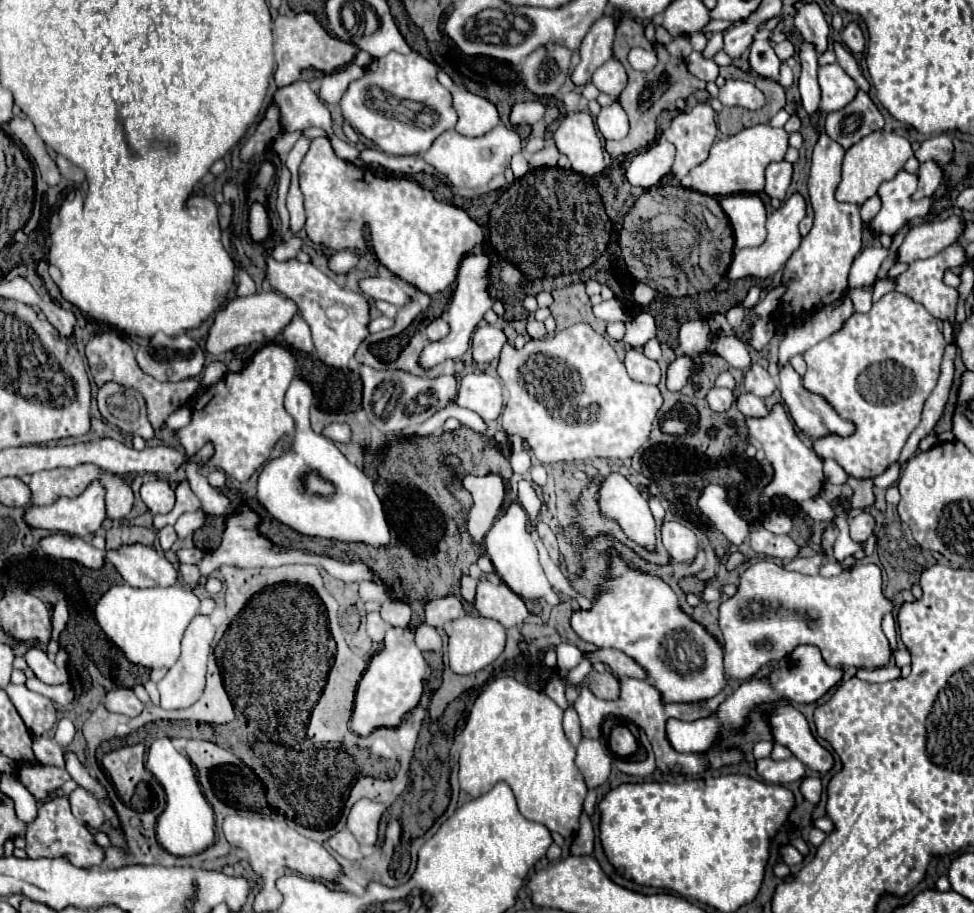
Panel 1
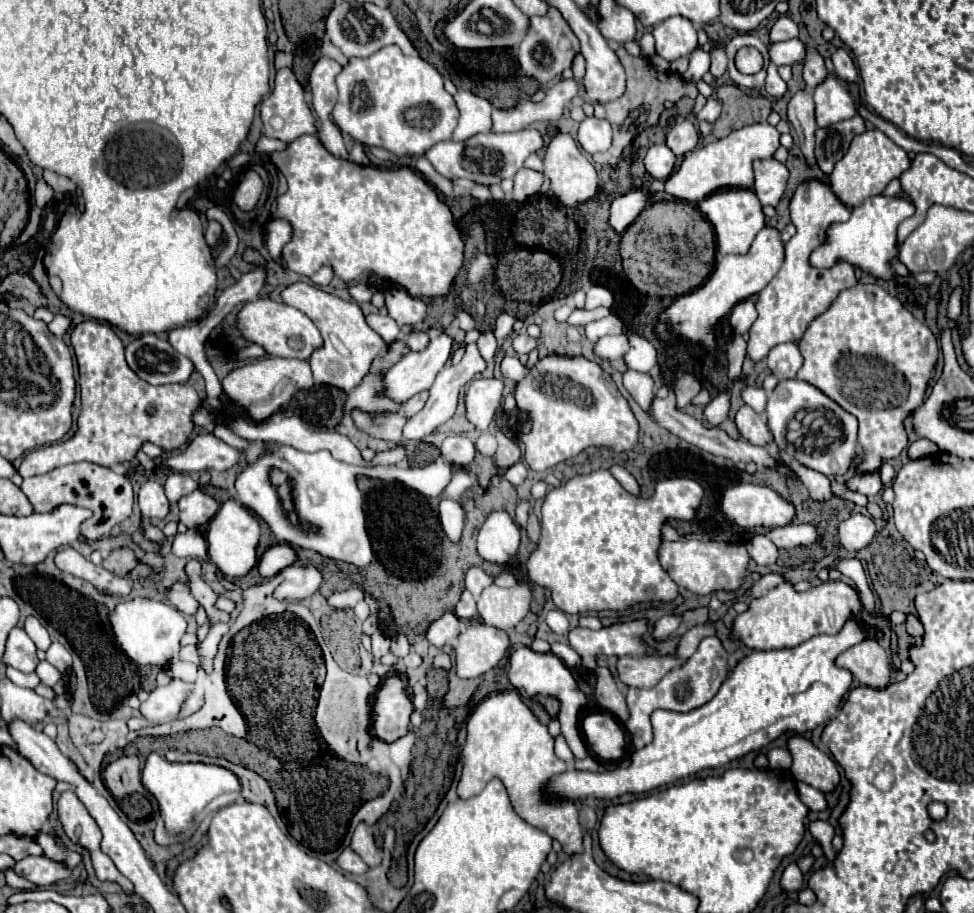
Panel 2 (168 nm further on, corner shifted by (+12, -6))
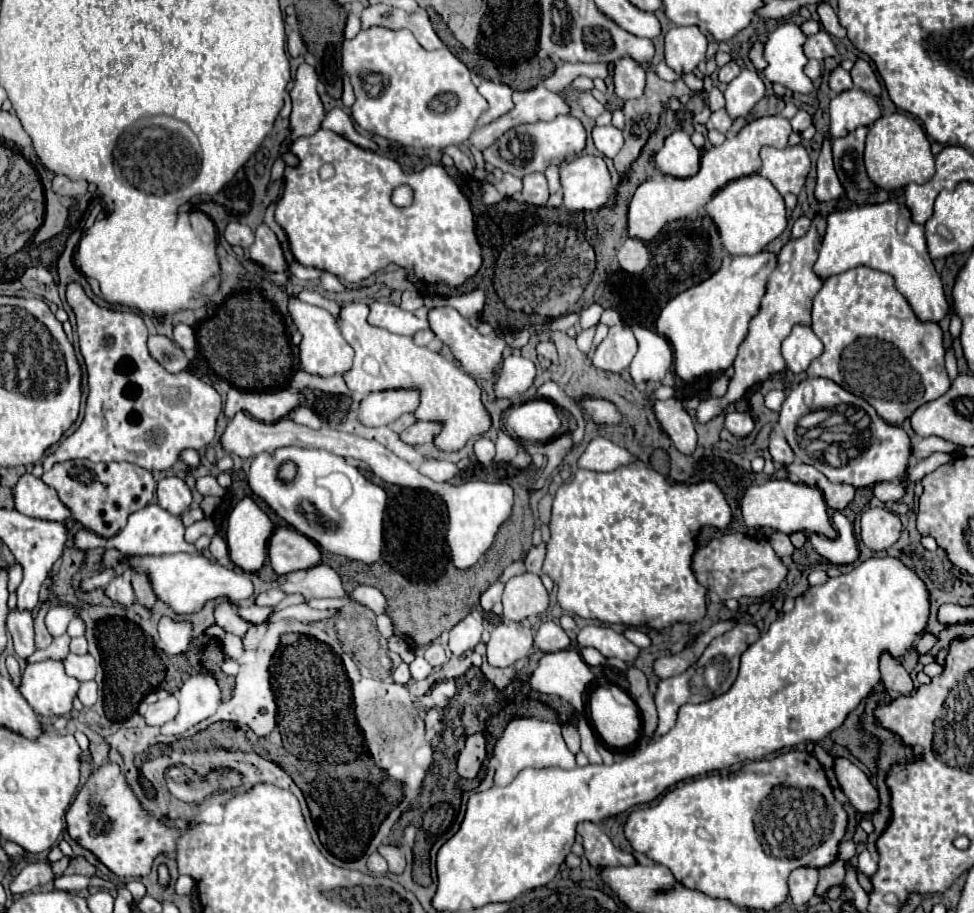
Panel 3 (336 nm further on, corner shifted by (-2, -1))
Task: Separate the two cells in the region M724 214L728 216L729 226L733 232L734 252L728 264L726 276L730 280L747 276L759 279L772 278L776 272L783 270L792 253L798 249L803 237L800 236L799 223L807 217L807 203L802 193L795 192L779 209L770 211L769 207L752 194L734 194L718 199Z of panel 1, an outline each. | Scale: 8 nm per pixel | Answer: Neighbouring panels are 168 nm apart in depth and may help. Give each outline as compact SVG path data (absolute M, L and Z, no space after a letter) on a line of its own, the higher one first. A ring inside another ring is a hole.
M795 192L787 199L779 209L770 211L765 221L767 236L760 246L745 248L733 252L731 262L728 264L726 276L730 280L741 279L747 276L759 279L772 278L776 272L783 270L792 253L798 249L803 237L800 236L799 223L807 217L807 203L802 193Z
M734 194L718 200L732 228L734 251L760 246L767 236L765 221L767 221L769 207L765 206L758 194Z

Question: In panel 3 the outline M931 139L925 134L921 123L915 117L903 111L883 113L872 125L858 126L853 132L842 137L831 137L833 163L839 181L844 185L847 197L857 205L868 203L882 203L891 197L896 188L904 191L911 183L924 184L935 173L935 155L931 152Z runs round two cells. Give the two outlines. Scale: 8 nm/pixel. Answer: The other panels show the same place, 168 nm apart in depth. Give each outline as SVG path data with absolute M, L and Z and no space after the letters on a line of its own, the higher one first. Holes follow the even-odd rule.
M903 111L883 113L869 125L863 161L872 184L894 193L896 188L904 191L911 183L924 184L935 173L935 155L931 152L931 139L925 134L921 123Z
M858 126L846 136L831 137L837 176L855 206L882 203L891 197L891 192L872 184L866 174L863 152L868 129L867 126Z

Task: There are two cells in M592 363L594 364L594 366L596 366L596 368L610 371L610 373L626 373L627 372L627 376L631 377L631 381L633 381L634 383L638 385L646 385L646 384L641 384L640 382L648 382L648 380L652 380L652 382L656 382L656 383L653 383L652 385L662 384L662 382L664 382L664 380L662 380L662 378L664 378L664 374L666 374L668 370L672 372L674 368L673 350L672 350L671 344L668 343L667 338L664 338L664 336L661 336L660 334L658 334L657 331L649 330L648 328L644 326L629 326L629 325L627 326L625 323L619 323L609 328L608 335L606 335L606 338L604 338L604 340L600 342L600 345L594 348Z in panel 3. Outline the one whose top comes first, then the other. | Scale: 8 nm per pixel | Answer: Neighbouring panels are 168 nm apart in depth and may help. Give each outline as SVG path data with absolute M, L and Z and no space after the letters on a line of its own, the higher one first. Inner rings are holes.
M619 323L610 327L606 338L594 348L592 363L610 373L626 373L637 349L638 341L631 326Z
M631 326L631 329L638 341L638 349L629 364L627 376L638 385L646 385L640 382L648 380L656 382L652 385L662 384L664 374L674 368L671 344L655 330L644 326Z

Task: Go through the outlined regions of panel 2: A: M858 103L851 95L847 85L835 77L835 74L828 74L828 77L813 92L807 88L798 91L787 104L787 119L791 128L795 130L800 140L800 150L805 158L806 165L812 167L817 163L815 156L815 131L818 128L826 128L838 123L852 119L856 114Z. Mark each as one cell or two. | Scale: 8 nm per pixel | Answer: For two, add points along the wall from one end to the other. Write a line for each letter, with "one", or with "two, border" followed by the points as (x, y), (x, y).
A: two, border (812, 92), (814, 118), (819, 127)

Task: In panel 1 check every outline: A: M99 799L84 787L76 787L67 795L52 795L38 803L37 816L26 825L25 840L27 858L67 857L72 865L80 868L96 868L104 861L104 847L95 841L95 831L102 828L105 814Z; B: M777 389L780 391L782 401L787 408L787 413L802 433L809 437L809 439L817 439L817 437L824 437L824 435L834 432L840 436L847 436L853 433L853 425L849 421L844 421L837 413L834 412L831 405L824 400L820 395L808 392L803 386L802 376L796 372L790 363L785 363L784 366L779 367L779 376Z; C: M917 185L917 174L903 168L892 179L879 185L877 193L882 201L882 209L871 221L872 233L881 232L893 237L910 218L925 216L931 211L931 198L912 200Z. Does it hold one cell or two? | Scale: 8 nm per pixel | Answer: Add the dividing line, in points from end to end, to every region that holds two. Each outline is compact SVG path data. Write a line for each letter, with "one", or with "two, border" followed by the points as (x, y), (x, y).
A: two, border (69, 796), (68, 805), (70, 811), (94, 831)
B: one
C: one

